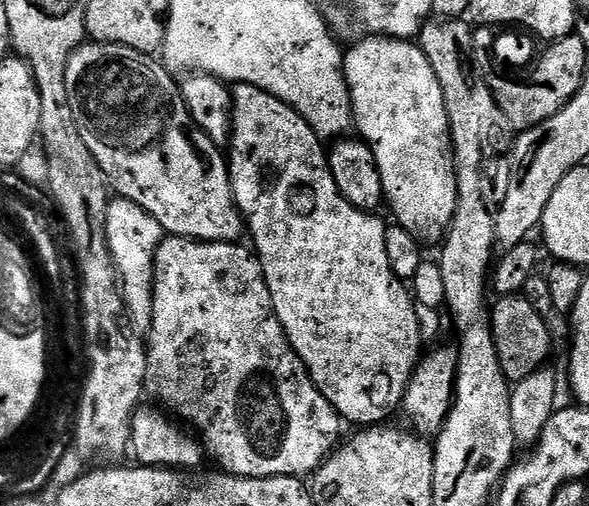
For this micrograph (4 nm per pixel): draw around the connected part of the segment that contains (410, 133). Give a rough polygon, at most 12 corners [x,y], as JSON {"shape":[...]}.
{"shape":[[417,43],[344,52],[353,127],[393,219],[423,245],[450,229],[454,150]]}

